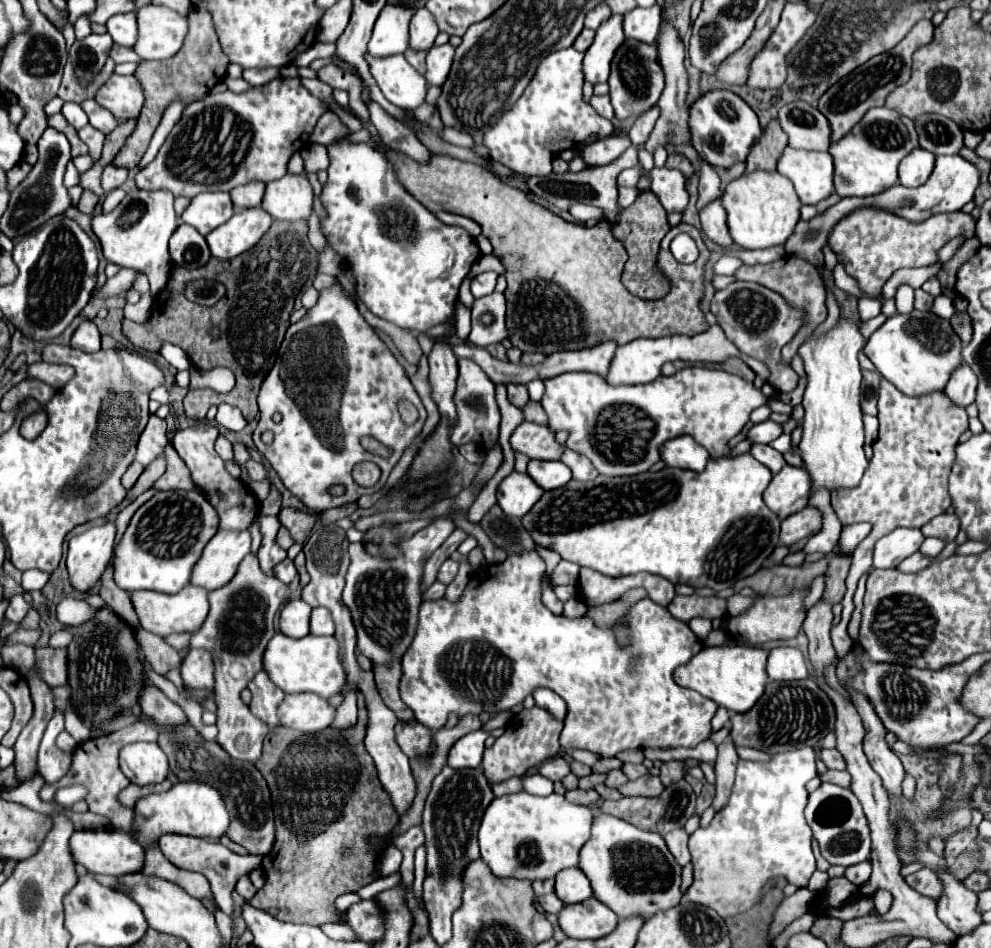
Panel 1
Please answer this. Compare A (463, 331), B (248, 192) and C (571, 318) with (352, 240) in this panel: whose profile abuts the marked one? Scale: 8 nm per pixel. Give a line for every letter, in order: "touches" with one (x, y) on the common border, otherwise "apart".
A: touches (454, 307)
B: apart
C: touches (400, 182)

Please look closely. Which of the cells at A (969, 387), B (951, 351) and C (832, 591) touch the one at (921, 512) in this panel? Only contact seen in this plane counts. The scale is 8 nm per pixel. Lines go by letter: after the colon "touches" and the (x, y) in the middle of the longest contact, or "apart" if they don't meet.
A: touches (952, 400)
B: touches (905, 393)
C: touches (845, 580)

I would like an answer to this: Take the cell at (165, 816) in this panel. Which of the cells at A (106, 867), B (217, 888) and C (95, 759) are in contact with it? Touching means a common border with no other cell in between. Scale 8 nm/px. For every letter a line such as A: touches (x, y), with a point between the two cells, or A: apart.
A: touches (137, 841)
B: touches (188, 835)
C: touches (134, 819)

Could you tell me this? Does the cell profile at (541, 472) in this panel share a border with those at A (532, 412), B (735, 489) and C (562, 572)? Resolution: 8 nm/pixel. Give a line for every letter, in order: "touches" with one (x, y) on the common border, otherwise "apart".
A: apart
B: touches (558, 487)
C: apart

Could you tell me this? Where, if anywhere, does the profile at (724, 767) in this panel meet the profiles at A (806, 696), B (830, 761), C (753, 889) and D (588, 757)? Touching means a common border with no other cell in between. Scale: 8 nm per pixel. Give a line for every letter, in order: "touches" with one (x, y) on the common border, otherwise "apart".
A: touches (733, 741)
B: apart
C: touches (731, 787)
D: apart

